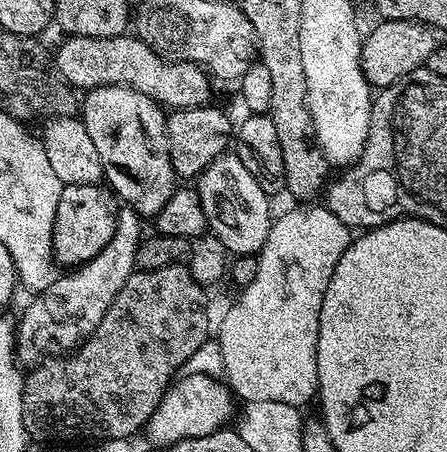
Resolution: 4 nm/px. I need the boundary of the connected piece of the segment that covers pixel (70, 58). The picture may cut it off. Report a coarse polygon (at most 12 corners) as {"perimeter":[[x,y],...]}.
{"perimeter":[[69,35],[74,90],[130,85],[170,110],[210,104],[210,78],[135,35]]}

